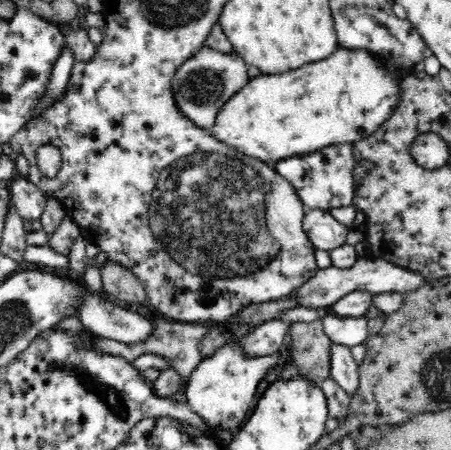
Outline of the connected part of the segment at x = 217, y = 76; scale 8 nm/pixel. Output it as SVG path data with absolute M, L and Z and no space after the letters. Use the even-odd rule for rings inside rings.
M206 46L198 55L178 68L172 85L179 108L198 127L208 129L216 122L216 114L222 108L222 102L226 102L226 98L230 98L230 94L234 94L234 90L240 90L246 82L248 74L242 58L220 54Z

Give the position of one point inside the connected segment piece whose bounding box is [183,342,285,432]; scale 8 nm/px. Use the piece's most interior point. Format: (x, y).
(221, 389)

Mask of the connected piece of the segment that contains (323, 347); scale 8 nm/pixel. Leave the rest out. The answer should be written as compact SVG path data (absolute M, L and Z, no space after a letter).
M322 320L313 322L292 322L288 324L292 338L292 352L289 355L302 371L301 378L319 382L330 376L330 339Z

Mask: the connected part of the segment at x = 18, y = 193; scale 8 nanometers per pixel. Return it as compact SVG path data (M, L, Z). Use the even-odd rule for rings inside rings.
M22 176L9 180L8 187L16 214L31 221L42 216L48 197L43 190Z

